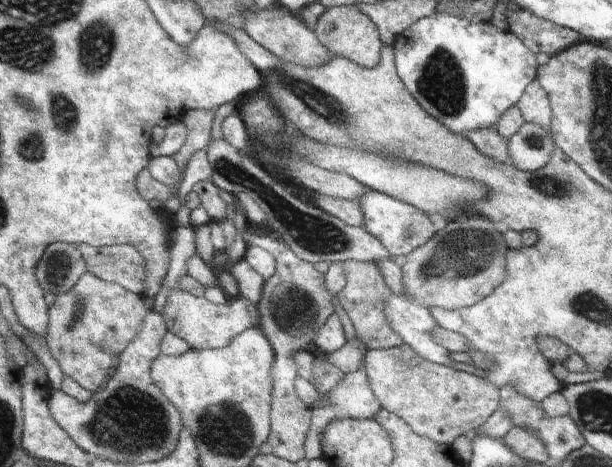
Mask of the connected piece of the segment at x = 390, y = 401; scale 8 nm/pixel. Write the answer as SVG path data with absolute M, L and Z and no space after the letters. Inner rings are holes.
M407 344L388 349L369 349L365 368L369 386L381 408L399 416L409 428L437 444L451 445L455 439L469 440L499 406L499 388L451 367L417 356Z

